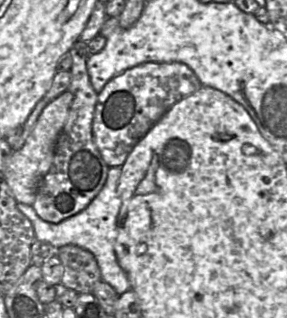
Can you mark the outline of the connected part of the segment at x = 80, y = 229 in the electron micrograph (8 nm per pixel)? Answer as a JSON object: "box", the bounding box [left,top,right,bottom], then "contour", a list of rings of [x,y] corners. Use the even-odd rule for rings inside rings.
{"box":[17,166,131,296],"contour":[[[121,166],[110,167],[105,184],[90,204],[81,212],[59,223],[46,222],[37,215],[33,206],[17,203],[18,210],[30,220],[36,240],[48,243],[55,249],[65,245],[75,245],[90,251],[99,265],[101,280],[112,286],[119,296],[131,289],[129,278],[119,265],[115,252],[117,217],[121,207],[121,197],[119,195],[121,171]]]}

